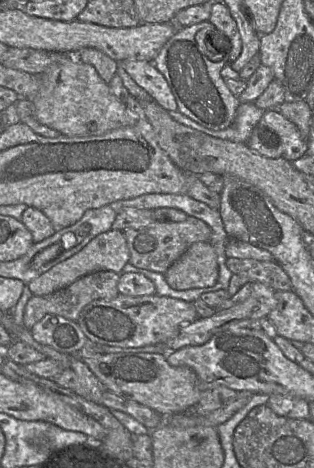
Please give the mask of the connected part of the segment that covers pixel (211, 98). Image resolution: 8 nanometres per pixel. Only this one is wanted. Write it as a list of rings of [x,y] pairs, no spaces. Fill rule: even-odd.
[[[210,21],[179,27],[164,44],[153,64],[167,80],[178,111],[203,127],[220,131],[232,125],[241,102],[230,92],[221,76],[222,69],[227,65],[231,66],[227,55],[223,60],[213,62],[199,49],[196,34],[202,29],[206,29],[208,33],[216,30]]]

